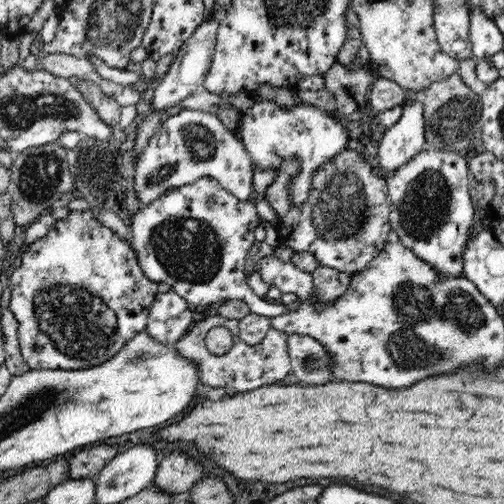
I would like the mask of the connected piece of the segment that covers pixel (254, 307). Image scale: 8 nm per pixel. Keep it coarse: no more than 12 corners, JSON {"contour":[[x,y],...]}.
{"contour":[[214,177],[131,218],[146,278],[188,304],[270,318],[244,265],[256,207]]}

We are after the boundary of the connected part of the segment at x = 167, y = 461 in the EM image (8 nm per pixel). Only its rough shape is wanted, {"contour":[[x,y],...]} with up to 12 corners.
{"contour":[[182,452],[158,462],[153,486],[186,497],[204,468]]}

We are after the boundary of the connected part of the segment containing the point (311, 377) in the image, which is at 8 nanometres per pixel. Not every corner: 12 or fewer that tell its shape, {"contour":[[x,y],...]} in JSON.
{"contour":[[309,336],[288,339],[302,386],[336,382],[334,355]]}

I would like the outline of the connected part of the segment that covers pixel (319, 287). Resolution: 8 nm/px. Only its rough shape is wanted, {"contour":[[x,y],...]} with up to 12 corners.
{"contour":[[320,265],[313,273],[315,296],[330,304],[342,296],[351,275]]}

